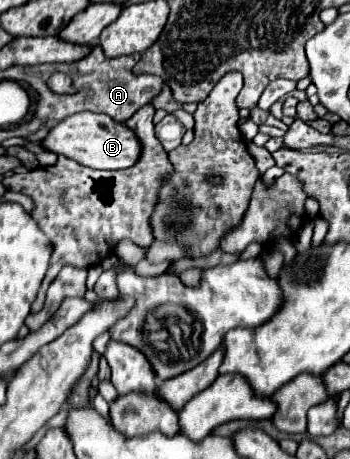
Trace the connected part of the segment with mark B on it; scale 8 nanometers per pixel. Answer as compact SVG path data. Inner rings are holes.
M77 112L73 116L63 118L59 124L55 124L49 134L41 140L41 146L47 152L63 154L69 160L75 160L81 166L97 168L97 170L121 170L129 168L137 162L139 146L137 136L125 128L125 124L117 124L113 118L105 114L95 112Z

